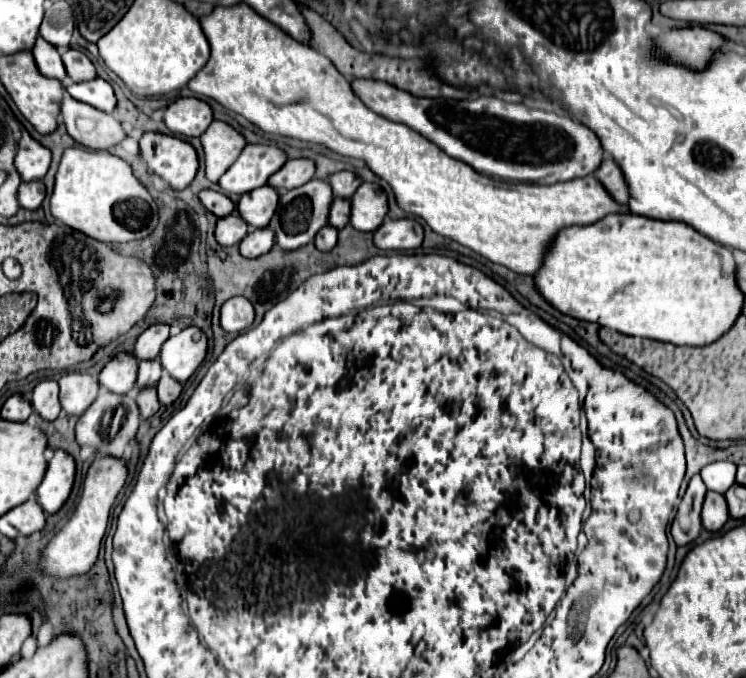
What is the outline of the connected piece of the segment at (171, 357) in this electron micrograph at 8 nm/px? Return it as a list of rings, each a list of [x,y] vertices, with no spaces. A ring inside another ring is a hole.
[[[189,326],[163,344],[159,362],[175,380],[185,382],[205,360],[207,346],[207,336],[197,326]]]

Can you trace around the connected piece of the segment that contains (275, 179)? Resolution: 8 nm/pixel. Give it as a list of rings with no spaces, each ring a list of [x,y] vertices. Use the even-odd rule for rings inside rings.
[[[295,158],[295,160],[287,160],[285,166],[279,172],[275,172],[267,184],[277,190],[281,188],[291,190],[309,182],[313,176],[315,176],[315,162],[309,158]]]

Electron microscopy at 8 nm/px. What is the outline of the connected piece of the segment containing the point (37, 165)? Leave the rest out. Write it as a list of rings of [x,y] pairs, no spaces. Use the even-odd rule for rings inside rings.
[[[23,130],[23,136],[19,140],[19,150],[15,156],[15,168],[19,170],[21,178],[25,182],[29,180],[41,180],[49,168],[51,162],[51,150],[41,146],[27,130]]]

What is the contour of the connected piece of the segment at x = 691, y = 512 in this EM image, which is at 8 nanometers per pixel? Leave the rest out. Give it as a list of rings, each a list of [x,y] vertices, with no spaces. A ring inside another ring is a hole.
[[[695,474],[687,486],[687,492],[677,508],[677,516],[671,524],[671,536],[677,546],[693,542],[701,532],[701,504],[705,498],[705,484],[699,474]]]

